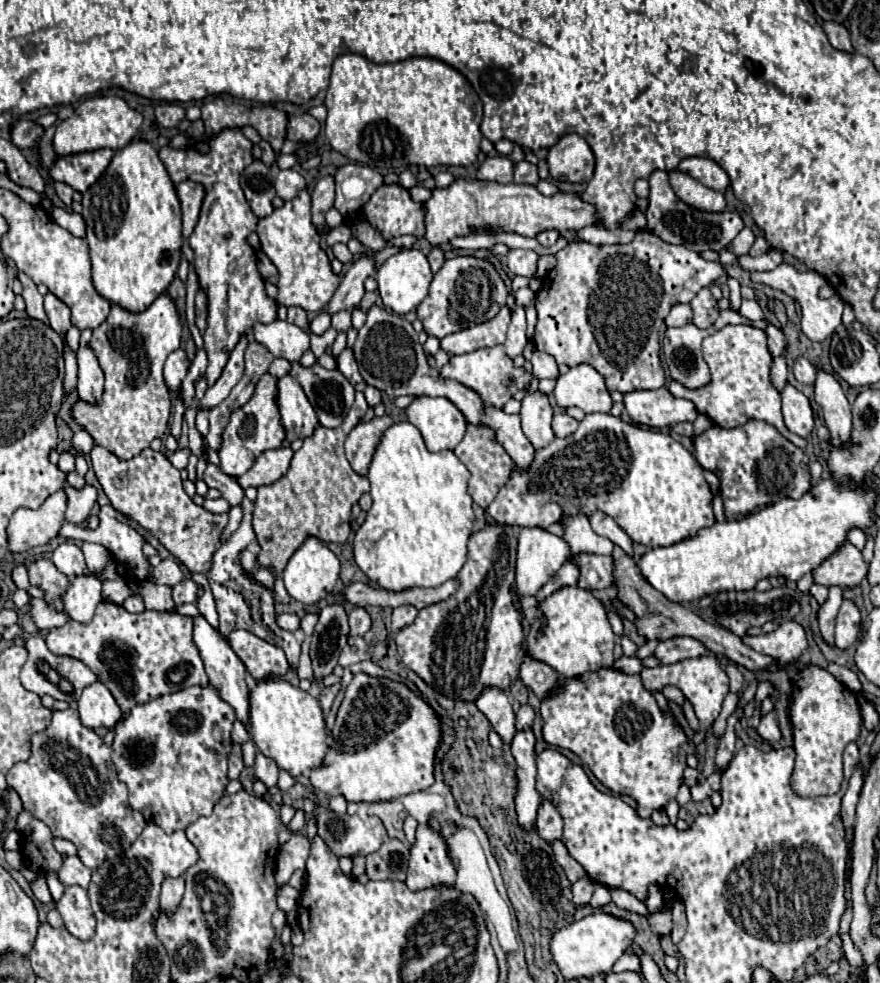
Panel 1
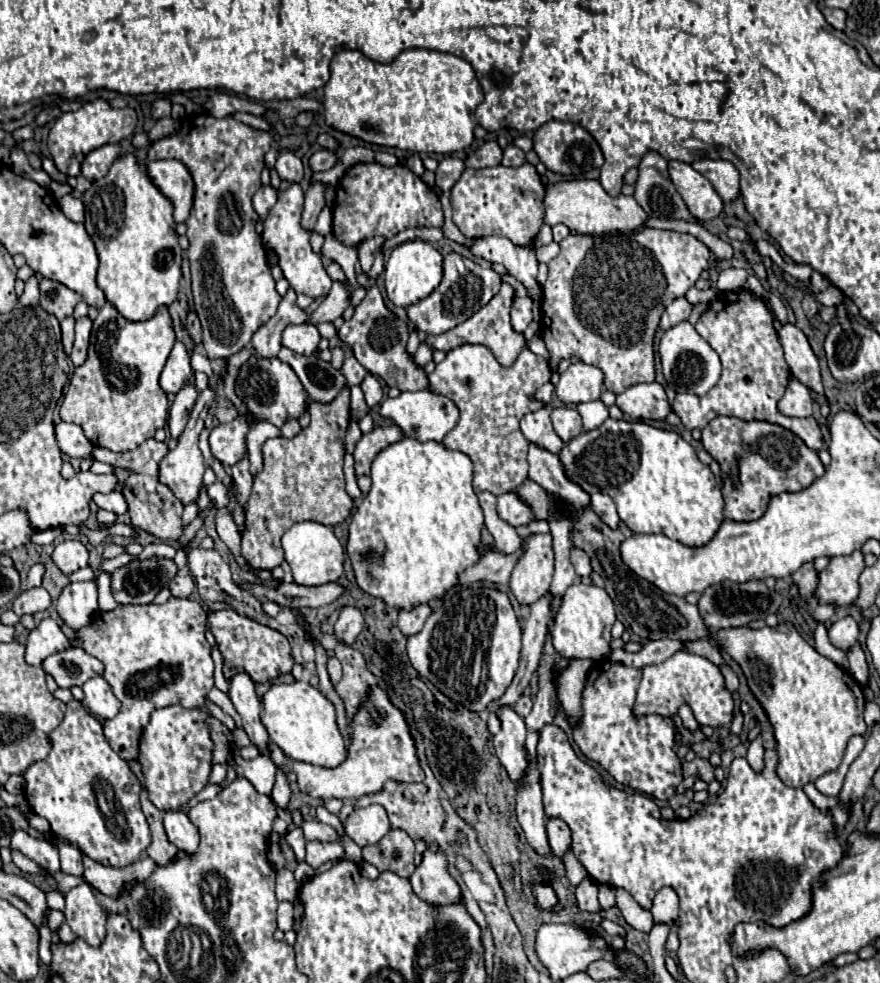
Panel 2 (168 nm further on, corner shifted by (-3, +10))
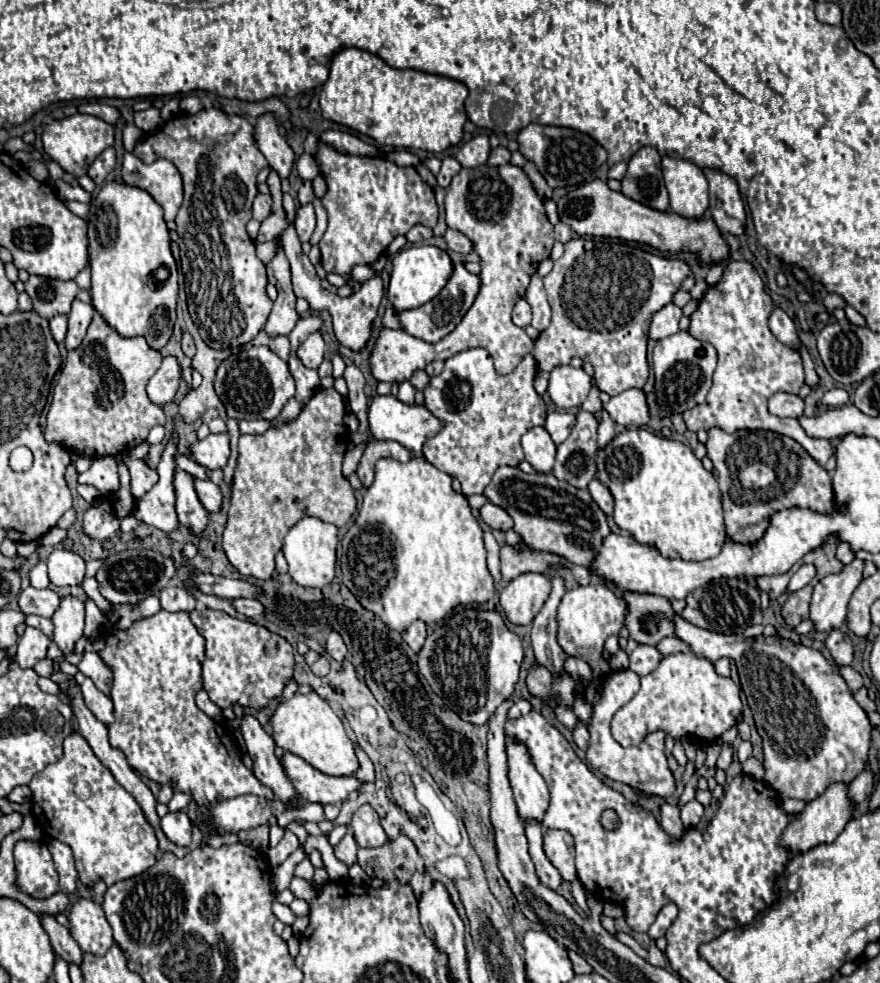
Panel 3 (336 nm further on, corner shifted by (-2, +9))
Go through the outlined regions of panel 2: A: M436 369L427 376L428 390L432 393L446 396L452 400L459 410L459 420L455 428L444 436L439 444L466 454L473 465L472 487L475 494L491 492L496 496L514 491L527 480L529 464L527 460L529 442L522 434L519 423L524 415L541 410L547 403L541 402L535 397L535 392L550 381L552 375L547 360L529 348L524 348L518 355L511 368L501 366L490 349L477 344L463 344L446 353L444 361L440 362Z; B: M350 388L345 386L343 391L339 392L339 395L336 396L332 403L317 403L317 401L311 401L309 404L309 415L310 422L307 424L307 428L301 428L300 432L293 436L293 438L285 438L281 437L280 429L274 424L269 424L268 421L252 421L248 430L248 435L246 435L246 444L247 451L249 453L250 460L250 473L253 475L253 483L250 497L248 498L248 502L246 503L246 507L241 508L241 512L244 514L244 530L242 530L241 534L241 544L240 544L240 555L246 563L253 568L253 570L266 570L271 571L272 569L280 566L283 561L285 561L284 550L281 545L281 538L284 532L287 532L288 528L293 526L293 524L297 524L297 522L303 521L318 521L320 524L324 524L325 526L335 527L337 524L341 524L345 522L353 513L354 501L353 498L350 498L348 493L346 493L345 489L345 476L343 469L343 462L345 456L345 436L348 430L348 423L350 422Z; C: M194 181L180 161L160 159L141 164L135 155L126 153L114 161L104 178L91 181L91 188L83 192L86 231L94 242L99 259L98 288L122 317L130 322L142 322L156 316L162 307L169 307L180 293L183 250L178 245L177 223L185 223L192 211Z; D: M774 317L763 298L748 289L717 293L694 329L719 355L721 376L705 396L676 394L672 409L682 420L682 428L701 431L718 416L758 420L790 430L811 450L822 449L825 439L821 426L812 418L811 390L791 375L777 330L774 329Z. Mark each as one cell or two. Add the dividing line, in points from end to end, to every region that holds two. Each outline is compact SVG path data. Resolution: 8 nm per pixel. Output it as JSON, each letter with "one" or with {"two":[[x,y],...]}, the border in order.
{"A":"one","B":{"two":[[280,437],[269,437],[261,445],[262,467],[253,475]]},"C":{"two":[[144,164],[151,183],[171,203],[173,207],[172,217],[177,222]]},"D":{"two":[[792,376],[776,403],[777,409],[788,416],[811,417]]}}

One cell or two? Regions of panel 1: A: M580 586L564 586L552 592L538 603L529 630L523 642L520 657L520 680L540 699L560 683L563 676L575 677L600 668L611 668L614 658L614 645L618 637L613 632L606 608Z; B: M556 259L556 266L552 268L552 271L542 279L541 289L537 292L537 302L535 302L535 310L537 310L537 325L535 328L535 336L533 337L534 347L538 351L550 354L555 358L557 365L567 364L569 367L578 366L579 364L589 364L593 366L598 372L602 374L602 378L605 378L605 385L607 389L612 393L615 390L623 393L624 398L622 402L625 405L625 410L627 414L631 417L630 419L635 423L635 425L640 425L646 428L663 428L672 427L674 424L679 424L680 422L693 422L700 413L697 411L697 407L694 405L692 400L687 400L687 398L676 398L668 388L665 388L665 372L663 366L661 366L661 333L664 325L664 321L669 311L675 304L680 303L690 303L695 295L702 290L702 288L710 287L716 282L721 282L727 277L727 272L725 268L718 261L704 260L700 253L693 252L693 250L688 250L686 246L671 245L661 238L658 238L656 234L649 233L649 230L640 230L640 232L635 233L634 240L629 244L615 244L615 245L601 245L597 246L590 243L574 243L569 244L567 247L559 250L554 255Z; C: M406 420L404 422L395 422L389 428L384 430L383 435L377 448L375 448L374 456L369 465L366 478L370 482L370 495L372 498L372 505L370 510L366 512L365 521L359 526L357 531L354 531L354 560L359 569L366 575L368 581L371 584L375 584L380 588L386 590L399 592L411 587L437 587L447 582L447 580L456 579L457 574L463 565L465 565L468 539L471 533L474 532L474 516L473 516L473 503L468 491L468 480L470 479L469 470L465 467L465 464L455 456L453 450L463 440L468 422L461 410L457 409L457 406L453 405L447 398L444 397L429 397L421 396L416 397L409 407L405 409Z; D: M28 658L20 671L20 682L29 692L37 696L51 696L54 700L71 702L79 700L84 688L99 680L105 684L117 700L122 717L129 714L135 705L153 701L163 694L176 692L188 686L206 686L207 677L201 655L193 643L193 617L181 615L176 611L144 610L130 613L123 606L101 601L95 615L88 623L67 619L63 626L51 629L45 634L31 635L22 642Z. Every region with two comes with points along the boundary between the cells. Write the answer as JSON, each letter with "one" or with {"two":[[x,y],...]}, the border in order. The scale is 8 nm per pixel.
{"A":{"two":[[523,652],[533,659],[546,663],[562,676]]},"B":{"two":[[663,387],[633,389],[624,395]]},"C":{"two":[[406,420],[417,428],[424,445],[430,451],[452,451]]},"D":{"two":[[44,634],[45,644],[54,653],[80,659],[98,679]]}}

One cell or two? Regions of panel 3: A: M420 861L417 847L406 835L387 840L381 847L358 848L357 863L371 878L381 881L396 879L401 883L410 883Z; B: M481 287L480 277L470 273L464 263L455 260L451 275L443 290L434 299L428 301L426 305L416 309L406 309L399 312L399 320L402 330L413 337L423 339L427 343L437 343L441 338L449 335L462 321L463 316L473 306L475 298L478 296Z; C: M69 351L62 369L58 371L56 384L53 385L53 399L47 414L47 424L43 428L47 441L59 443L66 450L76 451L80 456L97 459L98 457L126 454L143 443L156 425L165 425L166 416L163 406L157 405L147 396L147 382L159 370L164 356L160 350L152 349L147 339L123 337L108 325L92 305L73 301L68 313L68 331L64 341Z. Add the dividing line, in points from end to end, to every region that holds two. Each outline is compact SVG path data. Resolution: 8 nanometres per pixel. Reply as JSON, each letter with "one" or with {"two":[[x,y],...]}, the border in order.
{"A":"one","B":"one","C":{"two":[[95,312],[82,341],[69,352]]}}

